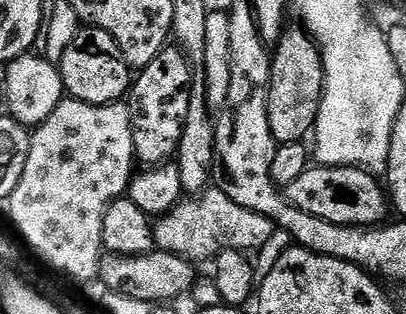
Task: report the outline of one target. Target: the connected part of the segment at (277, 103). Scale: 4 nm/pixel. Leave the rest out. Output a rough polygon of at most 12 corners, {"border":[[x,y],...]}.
{"border":[[303,26],[272,57],[277,144],[307,140],[324,100],[324,62]]}

